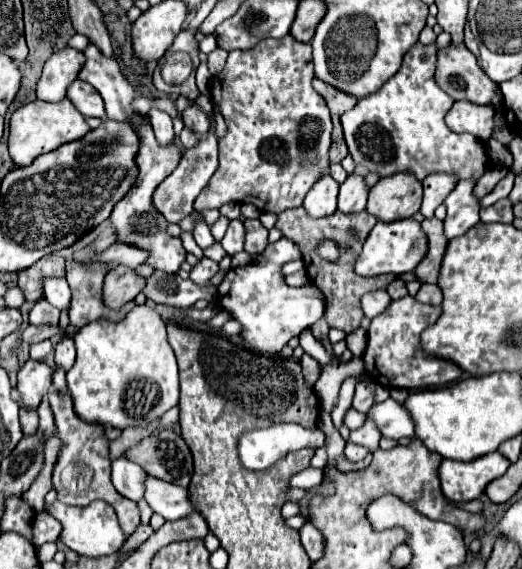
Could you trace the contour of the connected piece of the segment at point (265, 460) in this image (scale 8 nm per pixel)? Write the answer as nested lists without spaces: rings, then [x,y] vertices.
[[[281,422],[269,428],[257,428],[257,430],[243,432],[239,436],[239,458],[241,458],[241,464],[249,470],[265,470],[291,450],[301,450],[301,448],[319,450],[323,444],[325,444],[325,434],[319,430],[319,426],[305,428],[295,422]]]

